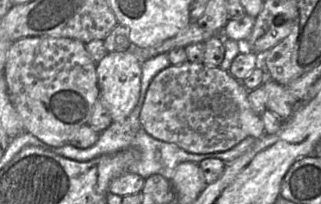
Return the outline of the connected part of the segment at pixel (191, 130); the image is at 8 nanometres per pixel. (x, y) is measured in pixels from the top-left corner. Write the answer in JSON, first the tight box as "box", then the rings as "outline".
{"box":[140,61,265,154],"outline":[[[186,61],[170,65],[156,74],[148,86],[140,111],[142,128],[150,136],[176,144],[189,153],[205,154],[230,150],[247,137],[261,138],[265,133],[262,118],[251,109],[249,90],[228,71],[203,63]]]}

